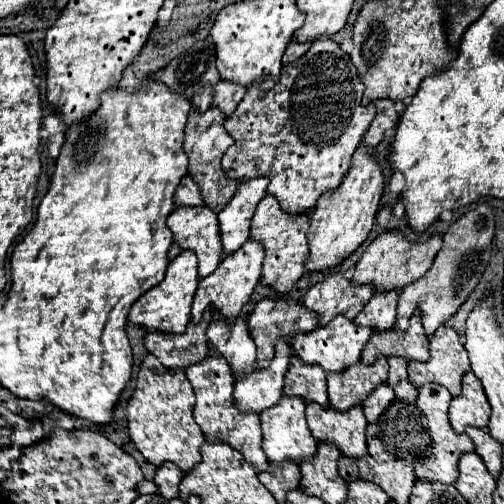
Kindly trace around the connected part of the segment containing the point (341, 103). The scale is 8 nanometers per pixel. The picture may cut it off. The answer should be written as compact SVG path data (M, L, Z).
M330 38L316 40L306 56L302 56L302 60L296 60L294 64L282 68L280 80L270 90L270 96L266 96L266 100L258 100L258 88L248 88L234 114L226 118L224 128L234 138L234 144L222 158L226 178L248 182L250 178L264 176L270 180L266 192L280 202L280 208L284 212L290 212L292 216L310 212L324 192L334 192L334 188L340 186L346 170L350 168L352 154L360 146L362 134L368 130L370 122L376 116L374 104L360 104L362 92L362 82L348 54L344 54L340 46Z

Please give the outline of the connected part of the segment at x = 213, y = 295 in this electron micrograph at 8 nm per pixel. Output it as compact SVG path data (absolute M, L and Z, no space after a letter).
M248 240L238 252L226 256L220 266L216 268L214 274L210 274L208 278L200 280L200 286L198 286L198 292L194 296L194 302L192 302L192 322L198 324L200 318L202 318L202 298L206 300L206 306L212 308L214 314L218 314L222 320L226 320L226 324L230 326L242 312L244 304L250 300L252 292L254 292L254 286L260 282L260 274L262 274L262 260L264 260L264 252L262 252L262 246L258 246L254 240Z

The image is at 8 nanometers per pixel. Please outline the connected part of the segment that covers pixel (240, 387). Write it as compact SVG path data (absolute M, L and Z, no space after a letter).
M284 340L276 344L276 356L268 370L254 370L246 380L236 380L234 384L234 404L240 412L262 414L264 410L278 404L282 398L284 374L292 358L292 346Z

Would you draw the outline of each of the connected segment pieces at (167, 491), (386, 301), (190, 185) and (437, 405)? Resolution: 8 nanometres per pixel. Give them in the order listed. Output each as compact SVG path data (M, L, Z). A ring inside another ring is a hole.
M162 464L158 470L156 470L156 476L154 476L154 484L158 486L158 494L166 500L172 500L172 498L178 498L178 484L182 480L182 470L174 464Z
M376 292L366 308L354 318L354 324L368 326L372 330L390 330L396 320L398 292Z
M184 176L182 182L176 188L174 194L174 204L176 206L202 206L202 194L198 192L198 186L190 176Z
M426 384L418 388L418 402L416 406L428 420L428 430L432 444L428 448L428 460L422 456L414 464L414 478L426 480L426 482L442 482L442 484L454 484L458 480L458 460L466 452L474 452L474 444L466 434L456 434L448 422L448 406L450 406L450 392L444 388L438 388L438 384Z

